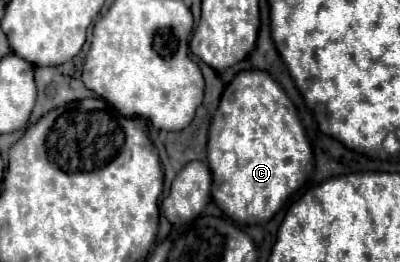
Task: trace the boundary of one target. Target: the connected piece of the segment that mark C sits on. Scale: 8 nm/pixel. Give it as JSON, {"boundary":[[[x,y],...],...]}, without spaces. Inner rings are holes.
{"boundary":[[[264,70],[240,72],[226,86],[208,132],[207,160],[214,176],[211,185],[213,201],[226,216],[240,224],[268,222],[278,210],[286,206],[295,192],[305,187],[314,170],[312,148],[300,124],[296,106],[286,96],[282,86]]]}

